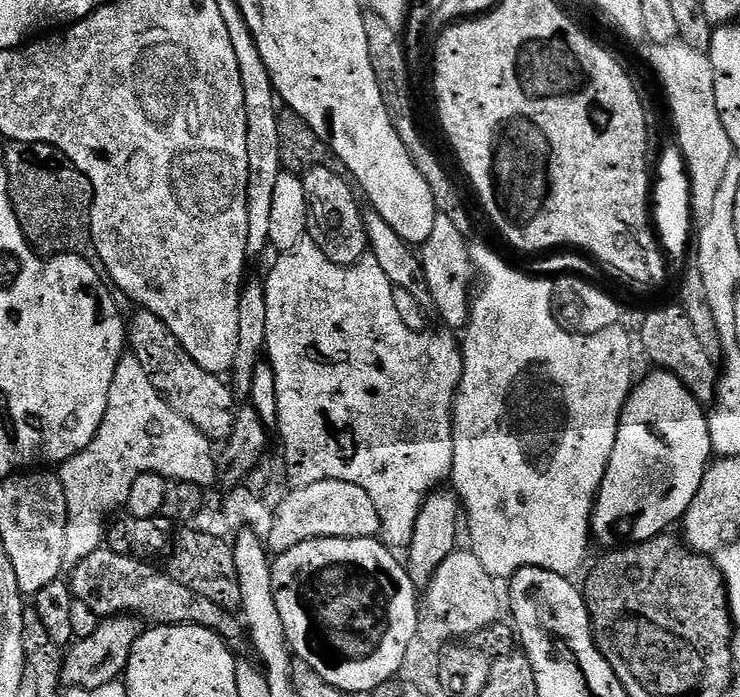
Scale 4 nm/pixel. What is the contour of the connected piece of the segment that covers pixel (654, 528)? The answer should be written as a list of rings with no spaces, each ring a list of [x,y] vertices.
[[[654,370],[644,381],[631,389],[624,407],[618,412],[618,434],[606,474],[602,478],[596,507],[592,509],[591,535],[604,550],[615,550],[624,545],[640,544],[655,536],[667,533],[672,523],[683,521],[688,513],[698,486],[702,486],[704,471],[713,459],[708,419],[701,401],[667,370]]]

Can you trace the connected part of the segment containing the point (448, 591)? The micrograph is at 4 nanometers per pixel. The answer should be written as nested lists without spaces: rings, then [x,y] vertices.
[[[455,550],[446,558],[440,566],[426,589],[426,603],[432,608],[436,608],[436,612],[440,612],[440,616],[444,616],[444,624],[448,624],[448,628],[452,628],[453,638],[471,638],[474,633],[480,632],[484,628],[491,628],[493,624],[501,619],[500,616],[500,600],[502,604],[502,596],[496,593],[497,581],[482,566],[482,562],[470,550]]]

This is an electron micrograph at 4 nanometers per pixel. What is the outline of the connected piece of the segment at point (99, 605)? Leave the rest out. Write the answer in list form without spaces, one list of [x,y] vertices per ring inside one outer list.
[[[101,546],[71,569],[71,599],[77,604],[85,604],[97,618],[138,614],[141,621],[149,620],[147,623],[152,626],[162,624],[202,626],[227,640],[237,653],[249,651],[250,644],[246,639],[245,629],[233,613],[227,612],[209,598],[199,596],[186,586],[172,581],[159,567],[158,569],[151,567],[154,567],[151,563],[123,556],[112,552],[107,546]]]

